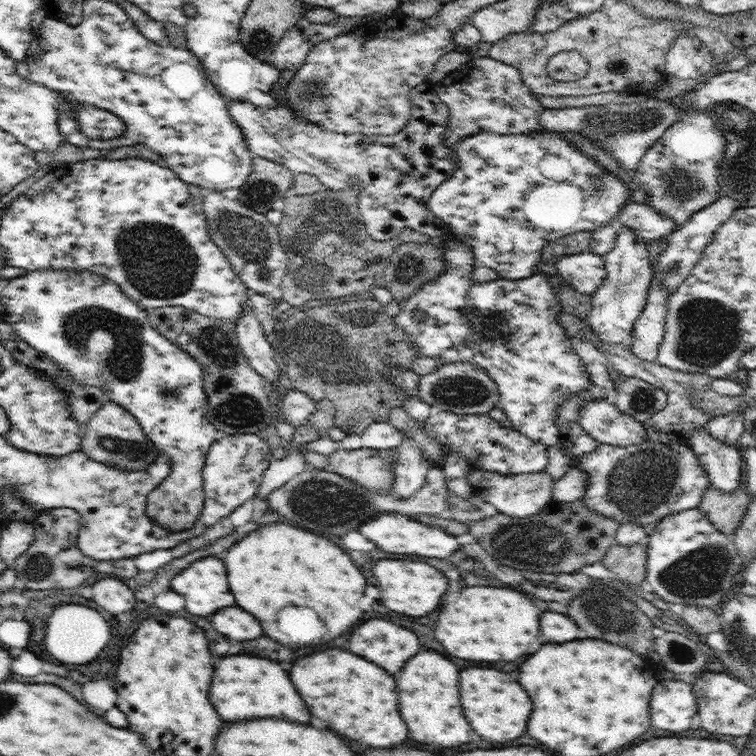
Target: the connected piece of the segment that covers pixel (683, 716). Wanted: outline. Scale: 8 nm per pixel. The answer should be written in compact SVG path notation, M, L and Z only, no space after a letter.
M664 678L656 684L650 702L652 724L656 728L684 732L690 728L690 724L696 724L692 722L692 716L698 712L692 684L680 682L677 678Z

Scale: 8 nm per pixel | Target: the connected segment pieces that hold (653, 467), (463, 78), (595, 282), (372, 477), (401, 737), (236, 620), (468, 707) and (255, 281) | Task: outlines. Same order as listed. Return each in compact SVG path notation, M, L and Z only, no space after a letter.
M646 438L640 444L614 446L600 442L590 454L576 460L579 469L588 473L589 483L582 500L592 511L617 520L635 522L653 529L661 518L696 508L710 486L709 476L688 446L664 444Z
M488 57L470 59L462 67L448 73L436 84L438 98L448 106L450 121L444 131L447 147L452 148L465 136L478 132L512 135L538 135L544 132L540 125L540 114L544 107L523 81L520 71L509 64Z
M590 250L567 254L555 261L556 273L563 282L582 294L595 294L606 276L603 256Z
M339 449L330 454L327 460L327 470L377 493L387 493L395 479L393 466L376 449Z
M330 648L298 658L290 670L290 678L310 708L310 714L324 720L330 730L372 748L394 748L408 740L408 728L398 710L394 676L362 656L340 648Z
M230 606L230 608L220 608L214 618L212 618L214 628L224 634L226 638L232 640L254 640L258 636L262 636L262 626L260 622L246 610L238 608L238 606Z
M468 668L460 672L460 696L462 708L470 726L486 740L506 742L520 738L526 732L528 718L532 714L532 700L520 682L508 674L494 668Z
M219 191L205 193L203 211L212 242L222 249L236 276L248 290L281 301L281 282L288 270L289 260L279 241L278 227L271 224L265 214L248 208L238 199L230 200Z

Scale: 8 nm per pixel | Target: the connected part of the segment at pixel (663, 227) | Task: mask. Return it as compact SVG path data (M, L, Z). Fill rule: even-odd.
M627 202L623 209L616 216L614 221L618 221L621 227L630 228L632 232L636 232L638 237L648 243L658 241L658 239L668 238L674 231L678 229L675 220L669 216L663 215L659 210L647 205L646 203Z

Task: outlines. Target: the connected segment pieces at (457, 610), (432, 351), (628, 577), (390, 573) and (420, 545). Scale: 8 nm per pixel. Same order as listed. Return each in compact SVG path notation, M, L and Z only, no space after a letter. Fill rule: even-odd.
M468 586L460 592L460 598L442 606L436 622L436 640L446 648L448 654L476 660L512 662L528 654L530 642L540 634L540 612L524 594L510 588L490 586Z
M448 237L438 243L443 243L445 248L446 270L438 278L423 284L401 304L395 323L410 335L420 355L437 356L442 364L465 360L484 369L497 384L498 405L508 415L514 429L546 446L560 444L563 439L556 424L557 410L567 398L590 388L593 382L557 317L561 314L561 304L548 274L538 272L528 278L507 280L506 283L476 285L472 280L472 270L477 267L477 262L472 249L456 237ZM414 310L426 312L423 321L414 319Z
M615 542L602 561L608 570L616 574L616 579L640 585L647 574L647 545L640 542L626 546Z
M376 560L374 568L372 568L376 582L378 582L378 590L382 592L380 602L398 614L408 614L408 616L424 616L430 614L432 610L436 610L440 606L440 600L448 588L448 580L446 576L424 562L414 562L414 560Z
M383 512L365 522L360 532L378 544L378 548L394 554L418 554L418 556L436 556L436 558L450 558L460 548L457 537L438 527L433 527L415 518L398 514L397 512Z

